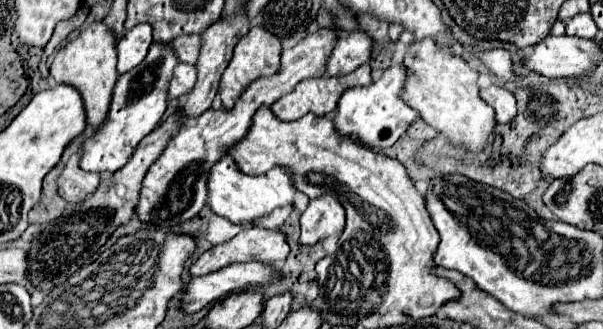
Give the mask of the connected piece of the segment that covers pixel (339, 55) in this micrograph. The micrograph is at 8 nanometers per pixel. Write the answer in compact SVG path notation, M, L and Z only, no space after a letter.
M354 32L346 38L340 38L336 44L336 50L332 52L332 58L328 60L326 74L328 76L342 76L356 70L360 64L368 64L372 56L374 40L366 32Z

